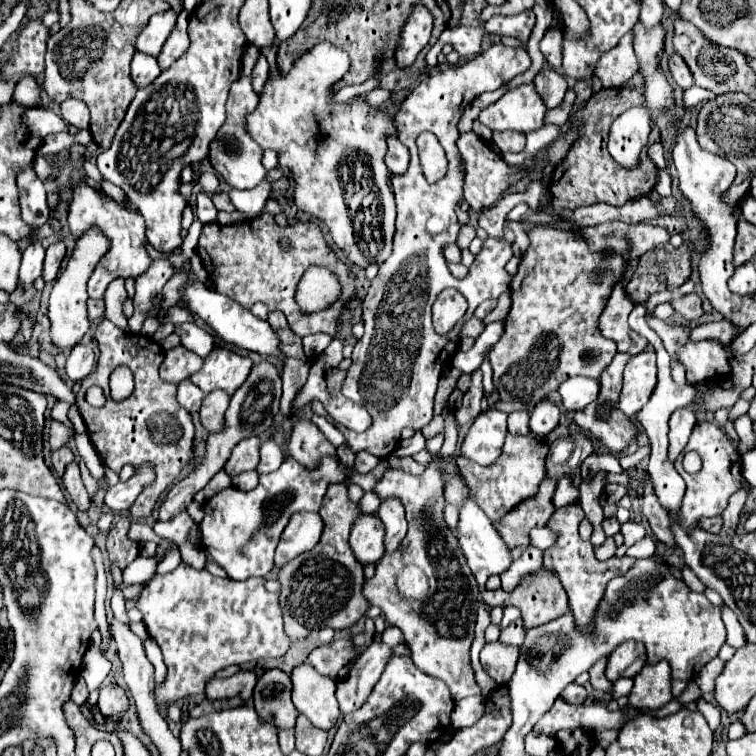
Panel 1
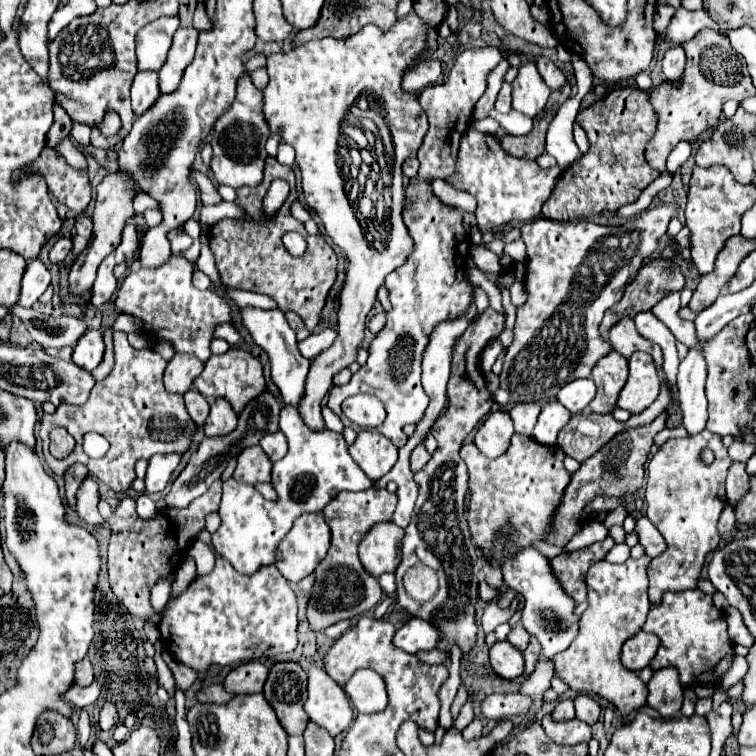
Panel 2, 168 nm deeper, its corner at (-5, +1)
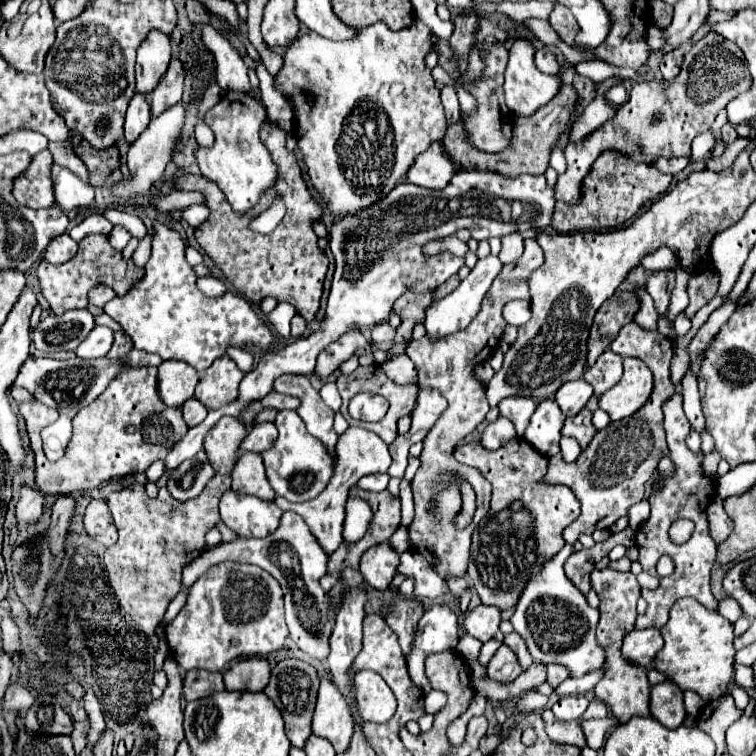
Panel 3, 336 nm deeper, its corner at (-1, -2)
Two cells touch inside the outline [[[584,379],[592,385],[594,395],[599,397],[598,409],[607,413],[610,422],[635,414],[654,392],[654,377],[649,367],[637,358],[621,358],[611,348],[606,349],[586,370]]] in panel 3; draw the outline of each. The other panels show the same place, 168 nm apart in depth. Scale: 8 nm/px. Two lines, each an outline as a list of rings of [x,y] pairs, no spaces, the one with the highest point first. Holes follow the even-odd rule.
[[[609,348],[595,360],[591,368],[586,370],[584,379],[592,385],[595,396],[600,397],[621,380],[624,371],[623,361],[624,358]]]
[[[624,358],[623,365],[624,371],[621,380],[598,398],[598,409],[602,409],[604,413],[607,413],[610,422],[619,421],[621,418],[635,414],[638,409],[643,407],[651,393],[654,392],[652,371],[643,361],[637,358]]]

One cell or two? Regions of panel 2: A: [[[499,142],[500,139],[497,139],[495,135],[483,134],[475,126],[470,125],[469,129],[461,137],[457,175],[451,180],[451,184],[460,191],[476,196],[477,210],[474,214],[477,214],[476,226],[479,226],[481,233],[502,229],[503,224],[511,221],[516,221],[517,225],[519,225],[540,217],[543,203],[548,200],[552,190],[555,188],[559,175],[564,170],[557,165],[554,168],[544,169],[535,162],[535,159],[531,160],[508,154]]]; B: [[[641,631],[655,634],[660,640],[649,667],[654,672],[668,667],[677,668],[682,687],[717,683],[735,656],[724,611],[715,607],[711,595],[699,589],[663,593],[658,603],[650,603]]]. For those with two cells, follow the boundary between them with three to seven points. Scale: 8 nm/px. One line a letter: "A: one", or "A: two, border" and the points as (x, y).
A: one
B: one

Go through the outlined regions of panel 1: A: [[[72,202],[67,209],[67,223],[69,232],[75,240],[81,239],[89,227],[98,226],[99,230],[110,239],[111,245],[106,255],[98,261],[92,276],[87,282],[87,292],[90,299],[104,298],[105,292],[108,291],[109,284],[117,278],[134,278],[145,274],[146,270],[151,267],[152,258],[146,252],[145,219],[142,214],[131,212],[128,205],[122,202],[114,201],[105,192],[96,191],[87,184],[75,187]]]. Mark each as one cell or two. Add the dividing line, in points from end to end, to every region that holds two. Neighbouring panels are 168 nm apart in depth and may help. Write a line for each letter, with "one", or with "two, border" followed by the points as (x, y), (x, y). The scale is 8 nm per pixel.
A: one

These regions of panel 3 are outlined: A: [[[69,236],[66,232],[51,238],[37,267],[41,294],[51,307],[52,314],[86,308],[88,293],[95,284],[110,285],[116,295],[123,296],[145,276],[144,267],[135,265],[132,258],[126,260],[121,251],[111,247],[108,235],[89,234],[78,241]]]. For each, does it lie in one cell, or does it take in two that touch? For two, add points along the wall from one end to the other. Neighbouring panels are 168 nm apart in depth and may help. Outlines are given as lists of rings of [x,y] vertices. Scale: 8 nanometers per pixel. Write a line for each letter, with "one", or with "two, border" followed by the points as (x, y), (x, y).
A: two, border (77, 241), (75, 254), (65, 262), (54, 264), (42, 258)

